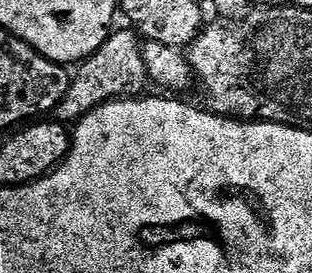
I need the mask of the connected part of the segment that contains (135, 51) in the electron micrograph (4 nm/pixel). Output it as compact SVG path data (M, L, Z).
M113 30L104 44L90 58L83 60L75 68L66 97L54 112L55 118L59 122L65 125L75 124L85 115L90 114L94 108L101 107L104 103L125 97L136 97L143 92L140 90L143 89L144 83L149 82L149 78L143 65L142 43L135 30L127 30Z

